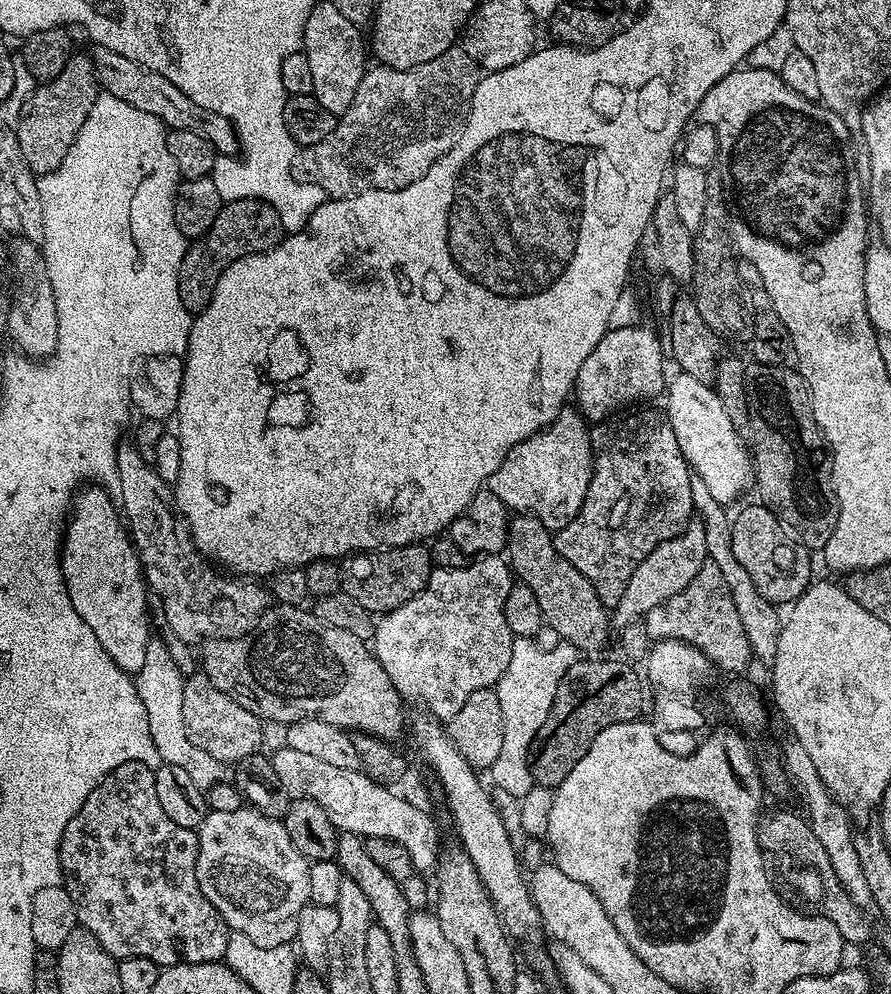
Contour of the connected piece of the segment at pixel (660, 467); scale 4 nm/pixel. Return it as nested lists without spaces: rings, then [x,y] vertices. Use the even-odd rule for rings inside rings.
[[[661,409],[644,410],[628,420],[616,419],[620,418],[597,421],[591,427],[592,477],[582,510],[566,526],[555,529],[552,538],[558,554],[585,576],[605,606],[618,603],[639,563],[664,540],[682,534],[694,516],[690,494],[693,475],[667,415]]]

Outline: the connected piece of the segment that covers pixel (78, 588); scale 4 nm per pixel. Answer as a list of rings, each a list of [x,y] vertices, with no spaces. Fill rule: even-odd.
[[[84,486],[75,493],[62,536],[60,569],[74,610],[94,630],[94,638],[102,642],[102,650],[114,658],[123,672],[135,674],[142,670],[146,646],[154,636],[148,625],[150,589],[129,529],[117,505],[115,508],[104,492],[107,491],[100,486]]]

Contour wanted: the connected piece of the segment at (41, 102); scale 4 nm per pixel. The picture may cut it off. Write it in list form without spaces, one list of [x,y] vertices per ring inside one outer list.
[[[88,54],[69,56],[54,80],[45,80],[33,87],[26,103],[19,105],[20,117],[14,120],[22,158],[26,158],[32,172],[53,172],[62,158],[66,158],[66,150],[70,150],[74,138],[78,138],[78,130],[82,130],[82,122],[86,122],[86,114],[90,114],[97,95],[96,71]]]

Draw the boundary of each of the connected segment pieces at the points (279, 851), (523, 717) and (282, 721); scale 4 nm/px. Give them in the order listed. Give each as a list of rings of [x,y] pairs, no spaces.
[[[251,806],[243,807],[224,808],[221,812],[209,811],[207,818],[201,822],[196,832],[198,886],[232,932],[246,934],[254,946],[283,948],[295,941],[300,911],[310,902],[310,862],[298,850],[298,846],[294,846],[290,834],[286,834],[286,826],[277,817],[257,812]]]
[[[526,636],[515,637],[510,650],[510,666],[506,666],[502,678],[494,685],[498,706],[502,706],[502,751],[494,758],[490,775],[506,795],[515,798],[524,797],[533,786],[532,744],[538,730],[542,730],[542,722],[546,722],[546,714],[550,714],[554,694],[558,694],[558,682],[562,682],[566,670],[578,659],[577,648],[567,642],[556,642],[553,648],[539,648],[536,643],[535,639]]]
[[[276,604],[270,606],[260,616],[260,620],[247,636],[235,636],[234,638],[226,638],[225,640],[205,640],[202,648],[204,648],[204,665],[202,671],[205,676],[210,678],[210,682],[214,682],[214,686],[218,686],[218,690],[222,690],[222,694],[230,694],[230,698],[234,698],[238,702],[238,706],[246,706],[246,710],[250,710],[250,714],[260,717],[261,721],[268,722],[273,720],[279,726],[287,726],[305,720],[306,718],[318,718],[318,722],[330,722],[330,726],[338,726],[347,730],[349,733],[365,732],[371,736],[377,736],[380,740],[396,742],[400,735],[405,735],[406,720],[404,724],[404,708],[402,697],[396,688],[392,685],[392,680],[386,674],[386,670],[382,670],[382,666],[375,658],[373,649],[366,643],[365,637],[358,634],[350,634],[350,630],[338,630],[338,626],[330,626],[326,622],[322,622],[316,617],[315,611],[309,610],[307,607],[286,606],[285,604]]]

